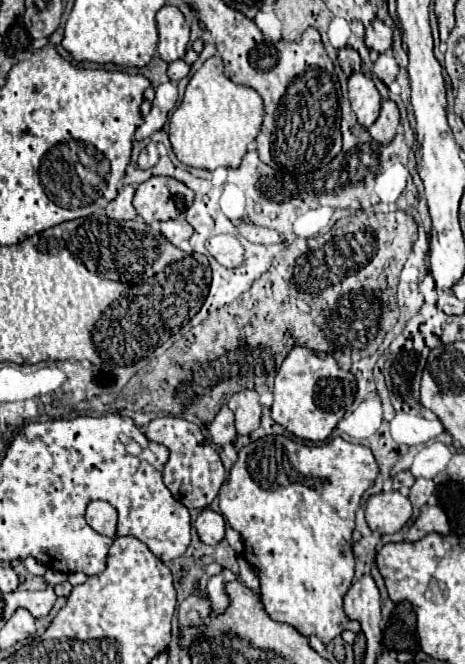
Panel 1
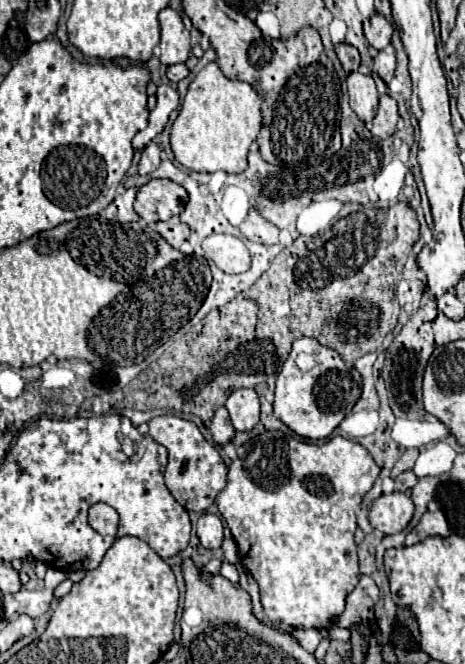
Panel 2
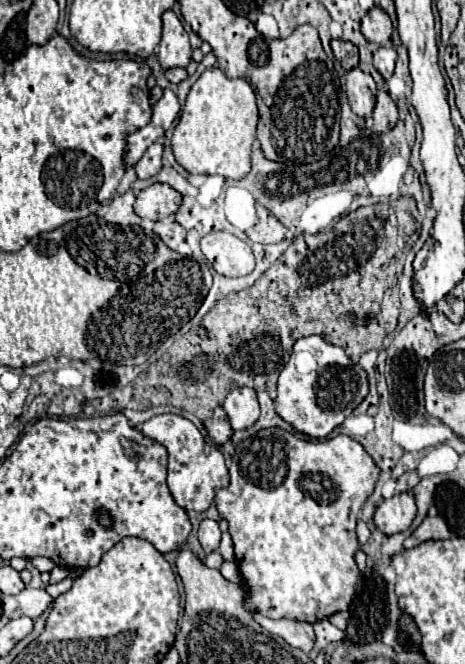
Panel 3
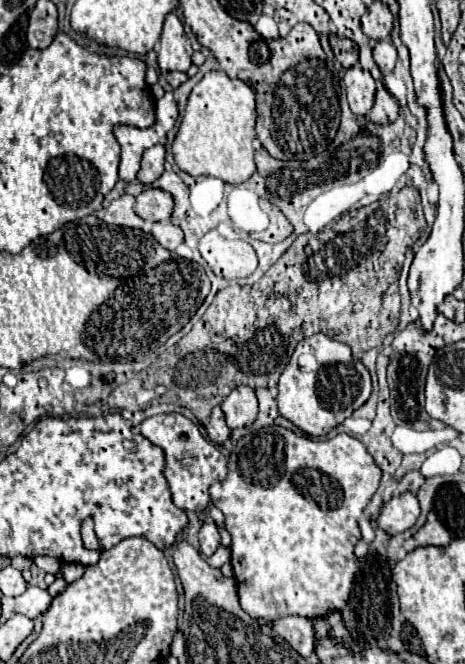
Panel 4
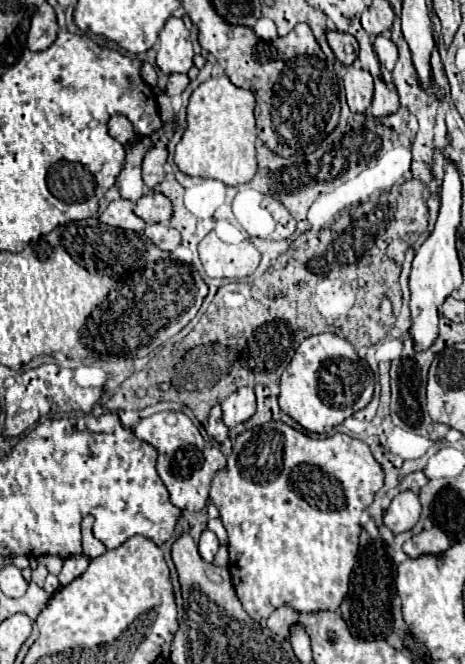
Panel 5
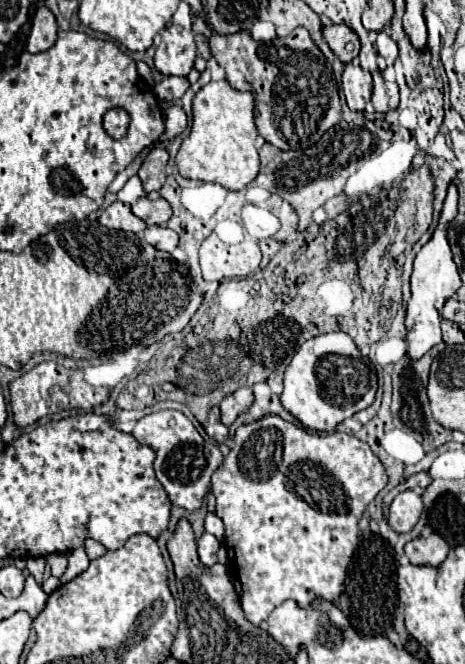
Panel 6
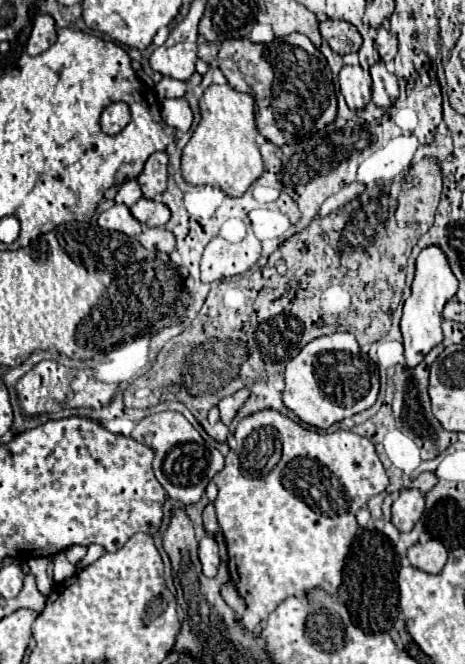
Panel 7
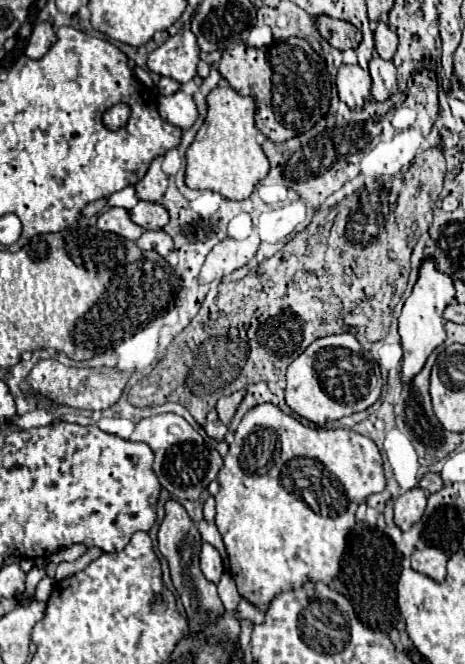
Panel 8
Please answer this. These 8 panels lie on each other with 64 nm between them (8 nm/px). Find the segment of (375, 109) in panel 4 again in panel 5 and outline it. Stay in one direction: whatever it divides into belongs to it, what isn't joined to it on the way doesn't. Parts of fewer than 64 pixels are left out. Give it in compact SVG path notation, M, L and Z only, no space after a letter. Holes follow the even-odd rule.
M374 78L374 98L372 98L372 114L382 118L394 114L399 109L399 97L396 89L388 86L382 78Z

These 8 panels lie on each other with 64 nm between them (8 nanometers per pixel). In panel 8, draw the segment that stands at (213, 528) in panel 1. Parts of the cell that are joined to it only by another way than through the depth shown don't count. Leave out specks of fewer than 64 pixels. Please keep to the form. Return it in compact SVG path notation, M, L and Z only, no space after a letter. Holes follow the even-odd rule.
M204 542L202 546L202 552L200 552L200 568L202 568L202 574L206 576L206 580L218 584L220 582L220 576L222 576L222 558L218 554L218 550L210 544Z

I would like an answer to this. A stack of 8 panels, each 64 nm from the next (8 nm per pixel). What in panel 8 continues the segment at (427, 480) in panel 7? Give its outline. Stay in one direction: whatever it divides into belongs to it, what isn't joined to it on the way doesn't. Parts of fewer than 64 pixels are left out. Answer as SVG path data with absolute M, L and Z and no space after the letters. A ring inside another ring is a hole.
M428 472L428 474L418 482L418 486L420 486L422 490L428 490L428 492L432 494L432 492L438 492L438 490L444 486L444 482L440 480L440 476L438 476L438 474Z

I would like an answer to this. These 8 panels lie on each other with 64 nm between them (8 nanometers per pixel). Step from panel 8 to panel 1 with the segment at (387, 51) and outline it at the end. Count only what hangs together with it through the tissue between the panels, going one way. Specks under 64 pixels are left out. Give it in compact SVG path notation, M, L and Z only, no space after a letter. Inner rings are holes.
M390 50L378 56L378 60L374 62L372 74L376 74L386 86L396 78L396 74L398 74L398 64L396 64L396 60L394 60L394 56L392 56Z

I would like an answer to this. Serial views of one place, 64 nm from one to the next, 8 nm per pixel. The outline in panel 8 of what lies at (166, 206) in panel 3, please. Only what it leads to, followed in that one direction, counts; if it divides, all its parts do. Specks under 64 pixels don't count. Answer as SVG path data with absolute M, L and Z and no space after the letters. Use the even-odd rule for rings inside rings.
M140 200L130 210L130 218L134 224L142 226L144 230L160 230L168 224L166 208L160 204L154 204L154 202L144 202L144 200Z

